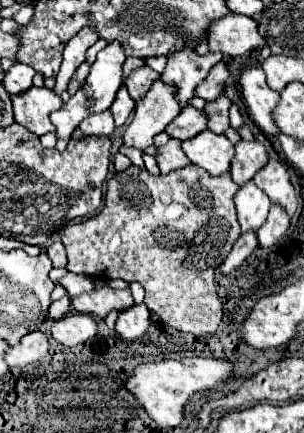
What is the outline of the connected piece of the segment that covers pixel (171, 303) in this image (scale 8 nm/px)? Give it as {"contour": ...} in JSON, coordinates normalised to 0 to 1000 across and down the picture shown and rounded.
{"contour":[[[434,381],[355,418],[349,469],[316,501],[211,529],[204,561],[224,584],[224,626],[289,640],[408,644],[421,654],[454,649],[480,667],[474,700],[500,723],[526,727],[546,751],[632,774],[711,769],[734,716],[704,667],[704,635],[763,580],[763,561],[789,547],[776,478],[763,469],[776,441],[783,427],[763,418],[757,400],[697,409],[651,381],[618,381],[559,404],[500,409],[480,390]]]}

